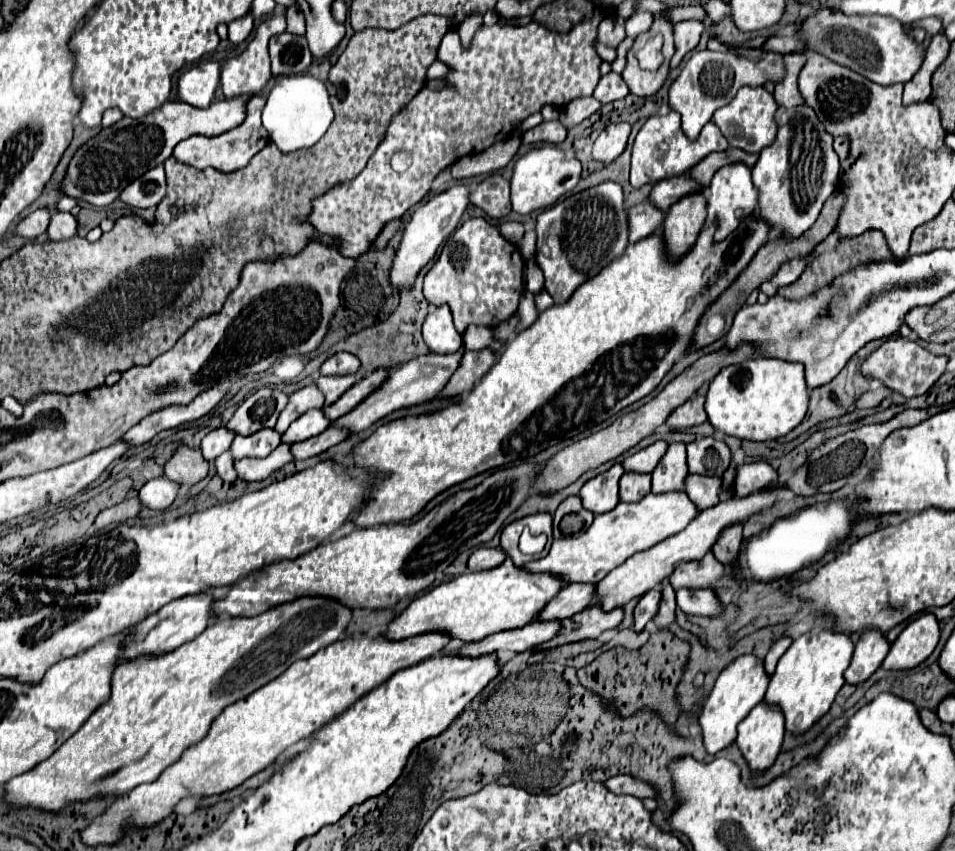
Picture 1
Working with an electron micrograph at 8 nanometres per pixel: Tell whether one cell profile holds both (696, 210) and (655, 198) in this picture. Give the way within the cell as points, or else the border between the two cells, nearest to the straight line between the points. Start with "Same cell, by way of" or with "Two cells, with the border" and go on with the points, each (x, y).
Two cells, with the border (665, 214), (671, 209), (671, 206), (676, 201), (679, 201), (682, 197), (684, 197), (684, 195), (689, 195), (690, 193), (699, 190), (704, 190)

